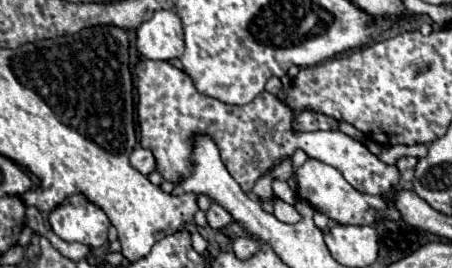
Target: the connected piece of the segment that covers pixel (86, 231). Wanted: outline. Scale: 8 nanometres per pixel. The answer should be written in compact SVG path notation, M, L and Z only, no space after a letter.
M75 193L51 211L49 225L65 241L79 241L99 249L107 239L111 221L101 207L91 203L83 193Z

